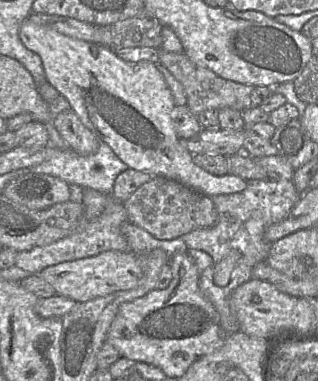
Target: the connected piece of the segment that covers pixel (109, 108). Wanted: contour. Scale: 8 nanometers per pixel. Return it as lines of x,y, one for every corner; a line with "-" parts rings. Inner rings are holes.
28,18
20,25
19,37
28,50
41,58
47,81
67,99
71,110
83,125
101,142
106,143
129,168
148,173
152,177
165,177
177,181
209,197
239,193
247,187
248,181
236,175
227,173
215,176
194,163
193,155
184,144
186,140
180,139
174,129
171,111
176,105
157,64
148,61
124,61
111,48
68,37
51,28
36,24

